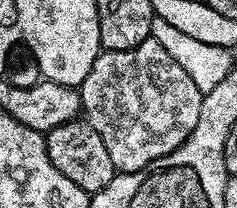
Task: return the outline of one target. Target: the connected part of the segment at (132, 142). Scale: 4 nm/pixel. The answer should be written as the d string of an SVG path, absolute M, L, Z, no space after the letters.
M152 38L139 42L131 50L101 51L91 66L91 74L79 86L81 93L81 111L84 119L103 138L103 146L107 146L107 154L111 154L111 162L118 173L143 170L151 162L171 154L195 130L195 122L199 122L202 93L195 82L191 82L191 74L159 46Z

